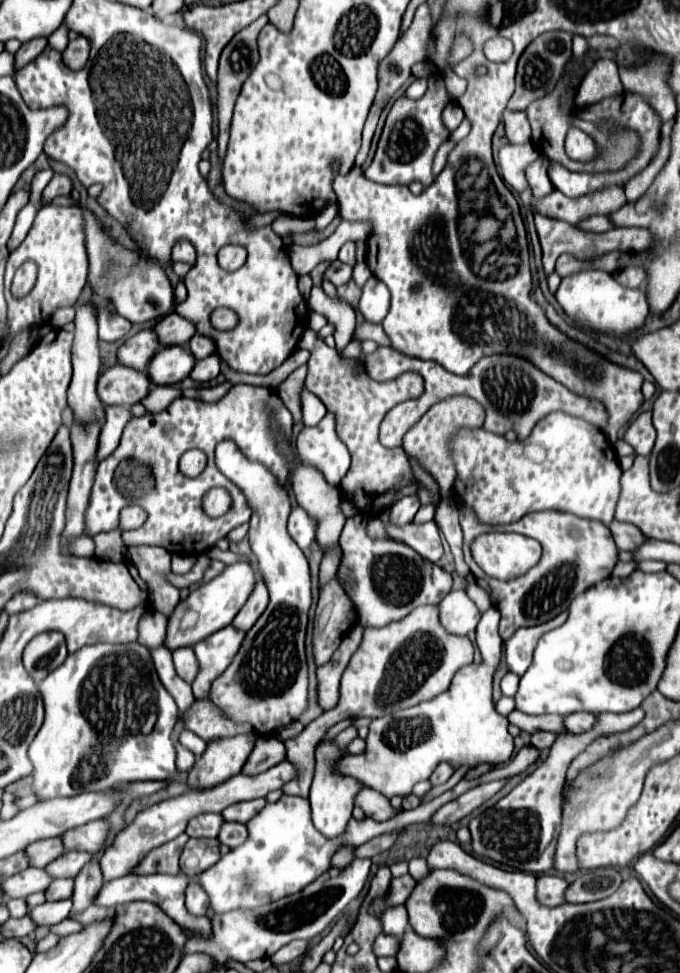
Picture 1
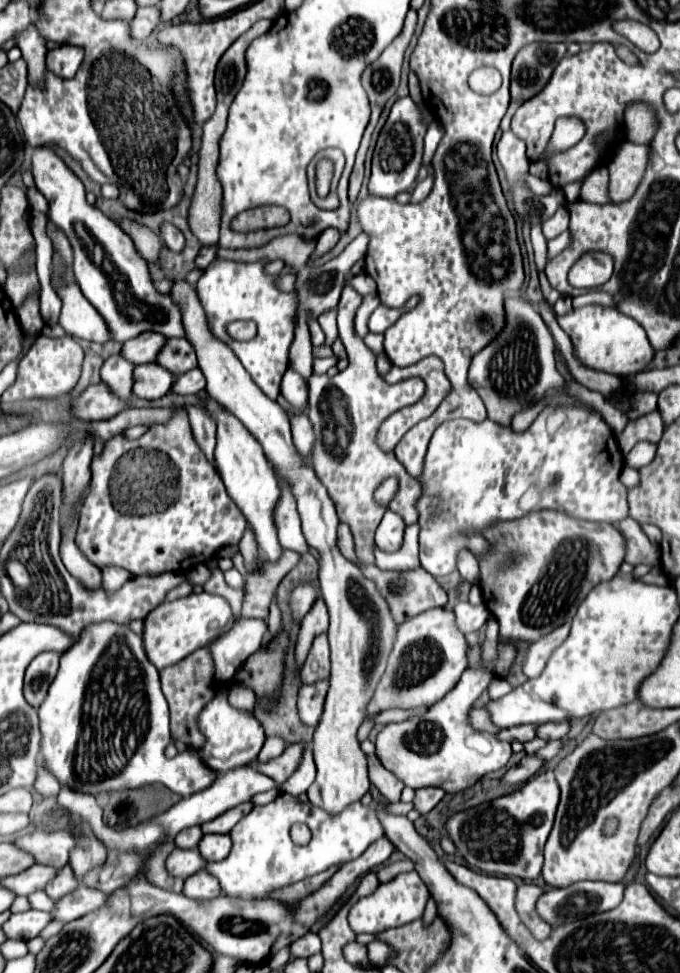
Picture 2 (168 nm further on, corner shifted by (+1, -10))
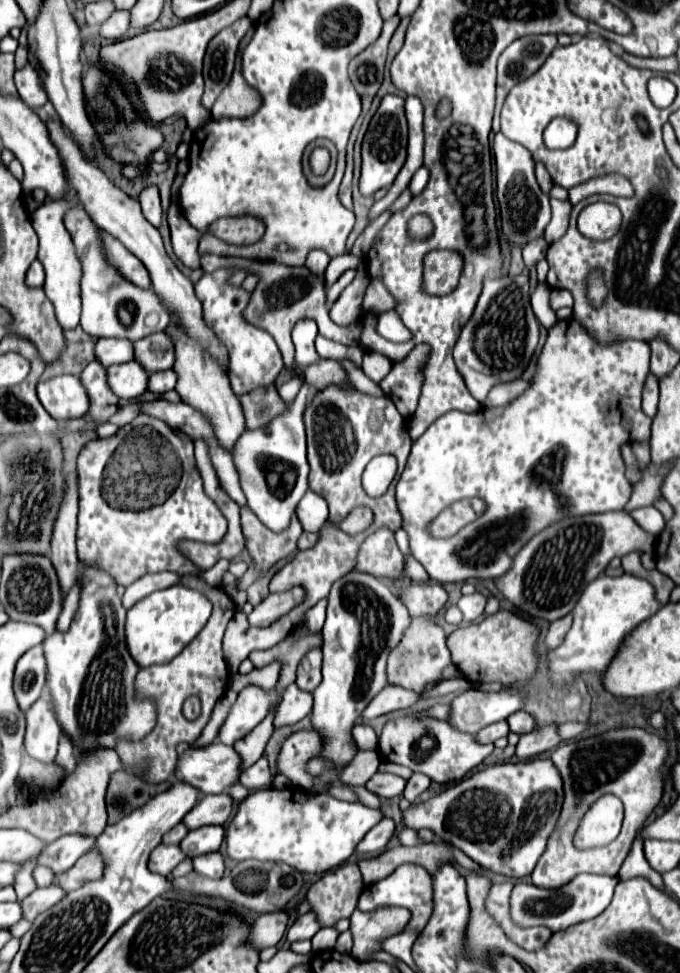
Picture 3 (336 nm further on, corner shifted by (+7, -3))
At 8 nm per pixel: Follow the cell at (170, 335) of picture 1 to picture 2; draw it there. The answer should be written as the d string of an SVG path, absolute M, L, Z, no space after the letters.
M146 332L140 334L138 338L124 342L122 354L126 354L126 358L130 358L130 362L134 364L148 364L148 362L156 362L164 344L166 344L166 336L158 332Z

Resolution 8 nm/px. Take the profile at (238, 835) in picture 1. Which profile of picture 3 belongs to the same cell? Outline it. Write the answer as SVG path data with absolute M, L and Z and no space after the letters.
M220 825L200 827L200 829L188 831L188 835L180 841L180 849L188 857L198 857L204 853L218 851L222 839L224 839L224 829Z

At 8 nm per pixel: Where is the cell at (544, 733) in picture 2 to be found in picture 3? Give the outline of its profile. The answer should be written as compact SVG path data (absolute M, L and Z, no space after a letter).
M516 711L508 717L508 727L512 733L518 733L518 735L524 735L528 731L532 731L536 725L534 725L534 717L528 715L526 711Z

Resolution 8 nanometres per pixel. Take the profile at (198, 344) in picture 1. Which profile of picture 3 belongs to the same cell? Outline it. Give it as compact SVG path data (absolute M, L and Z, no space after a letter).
M166 333L150 335L148 339L140 339L134 343L134 359L148 371L164 371L172 369L174 363L174 343Z

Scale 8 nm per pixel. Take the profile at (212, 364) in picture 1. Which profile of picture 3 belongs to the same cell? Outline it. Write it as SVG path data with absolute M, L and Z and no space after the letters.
M172 369L150 373L150 377L148 377L148 391L156 393L156 395L174 389L174 385L176 385L176 373Z

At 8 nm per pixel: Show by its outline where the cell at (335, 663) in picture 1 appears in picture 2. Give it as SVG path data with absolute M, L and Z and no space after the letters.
M320 680L316 684L306 684L298 692L298 714L300 720L308 726L318 726L322 712L324 712L324 700L326 692L330 688L330 680Z

